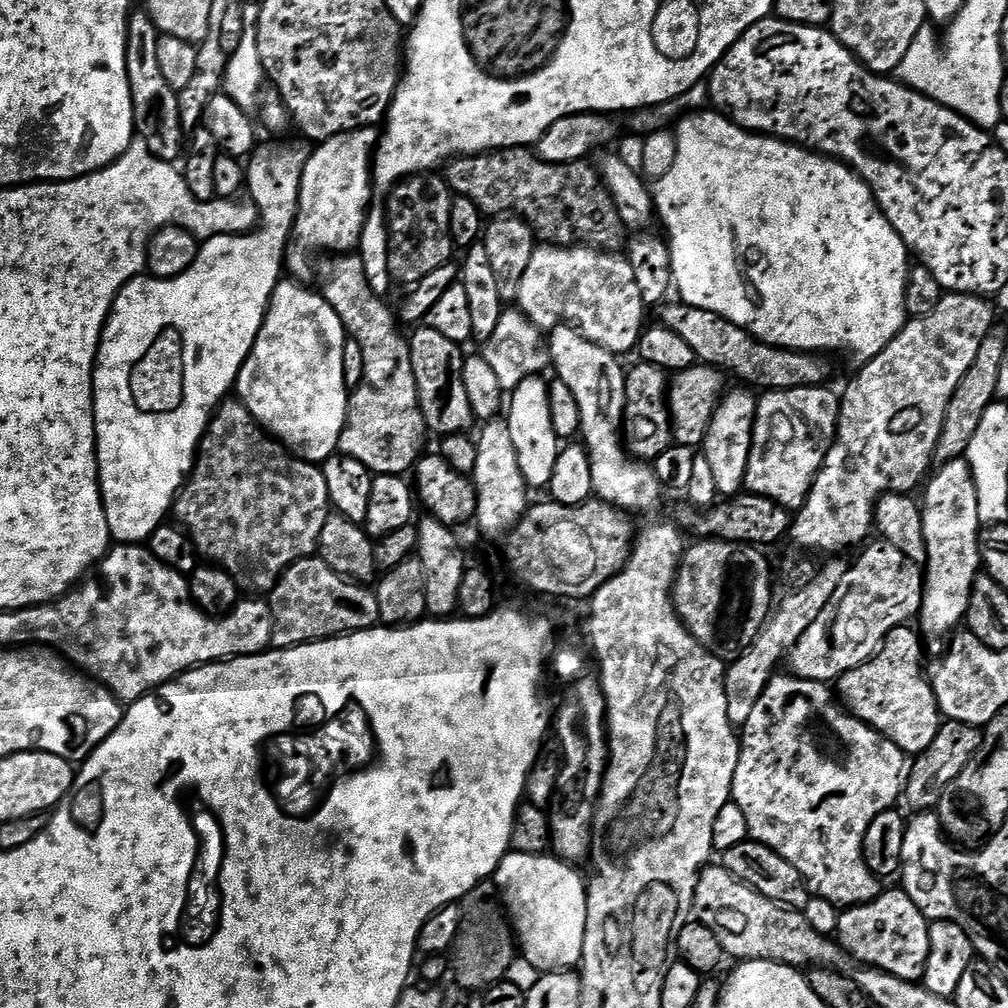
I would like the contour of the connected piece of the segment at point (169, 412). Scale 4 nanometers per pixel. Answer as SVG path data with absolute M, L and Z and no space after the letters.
M276 138L273 144L261 143L259 146L252 149L252 155L247 157L246 160L246 192L249 196L251 203L256 205L256 211L258 213L258 223L255 228L250 232L245 232L238 236L212 236L206 241L203 241L200 245L200 252L194 258L194 262L190 266L190 270L186 270L182 274L178 274L174 278L169 280L159 280L157 276L151 274L141 274L135 276L126 286L122 286L122 290L116 293L116 300L112 304L112 312L108 316L107 322L104 323L104 329L100 335L100 348L96 351L96 369L92 371L92 409L94 410L94 422L96 423L96 461L100 467L100 493L102 494L102 502L104 503L104 509L106 510L106 522L110 526L110 534L112 540L121 544L138 544L141 542L147 542L150 538L150 534L154 534L154 530L160 524L165 523L169 519L170 513L173 511L176 497L180 495L180 489L184 487L187 479L192 474L192 468L196 465L196 454L200 450L200 439L204 436L204 431L208 429L208 423L212 420L212 417L217 408L220 407L222 401L235 389L236 379L238 374L242 370L242 366L246 362L246 358L250 354L250 350L254 346L254 342L258 338L258 330L262 330L264 325L264 315L268 313L268 303L270 298L274 294L276 285L280 283L282 279L282 265L286 260L286 249L292 238L292 228L296 224L296 211L300 205L300 179L302 174L306 170L306 162L312 157L313 145L309 143L307 139L295 138L296 140L284 140L288 138Z

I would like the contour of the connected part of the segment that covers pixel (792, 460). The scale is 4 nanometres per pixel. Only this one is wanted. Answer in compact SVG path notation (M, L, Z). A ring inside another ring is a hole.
M828 386L795 388L764 392L759 397L744 479L744 488L751 495L765 496L789 510L798 510L804 505L808 489L836 440L840 396L830 389Z

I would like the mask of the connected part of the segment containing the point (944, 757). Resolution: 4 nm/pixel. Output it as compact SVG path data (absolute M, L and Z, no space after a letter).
M945 719L940 725L938 734L934 734L934 742L930 742L928 749L913 759L916 760L913 764L911 761L902 789L903 803L908 803L913 813L939 809L946 786L950 786L950 782L954 782L954 778L958 778L958 774L966 770L970 758L974 758L983 741L983 731L977 725Z

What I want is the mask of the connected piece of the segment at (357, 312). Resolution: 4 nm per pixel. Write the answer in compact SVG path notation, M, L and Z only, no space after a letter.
M329 255L319 261L318 280L319 276L322 283L328 284L324 288L324 296L322 292L323 303L338 314L350 339L362 346L364 363L362 382L351 389L348 398L339 455L358 458L358 462L376 476L411 473L425 451L426 429L418 402L418 382L410 362L409 337L400 333L397 313L388 309L389 301L370 286L361 256Z

